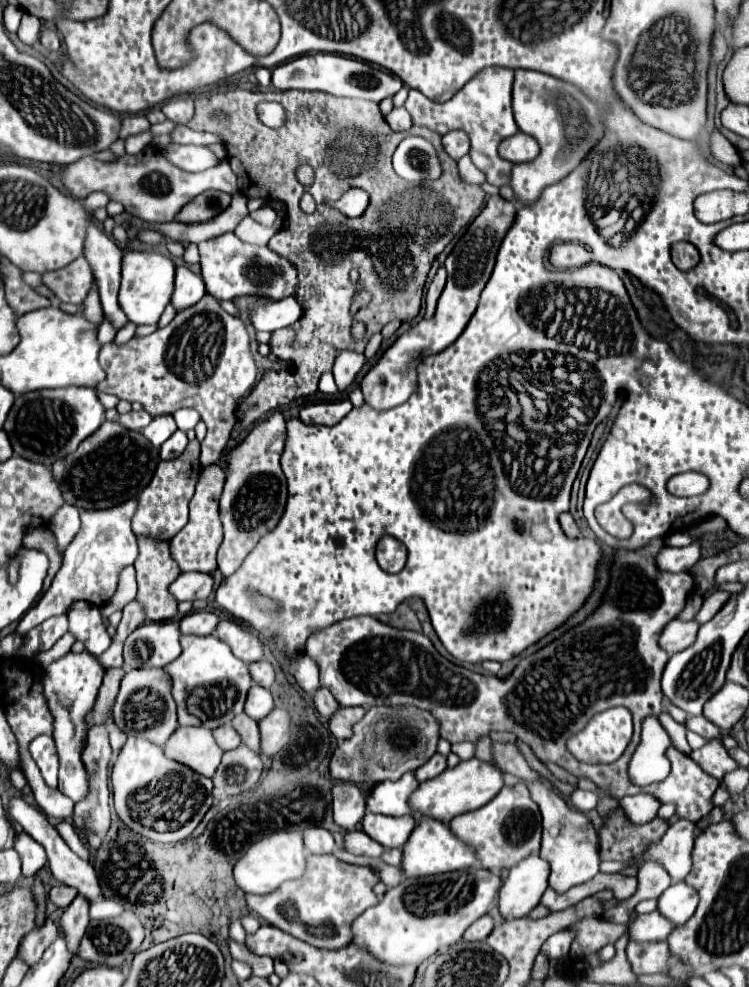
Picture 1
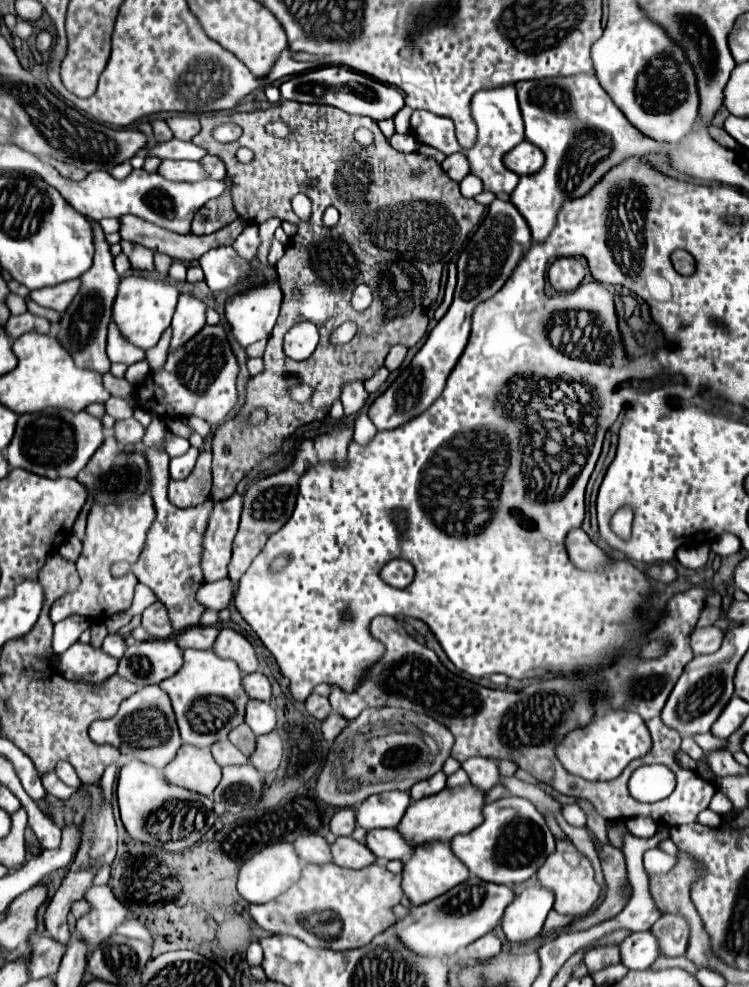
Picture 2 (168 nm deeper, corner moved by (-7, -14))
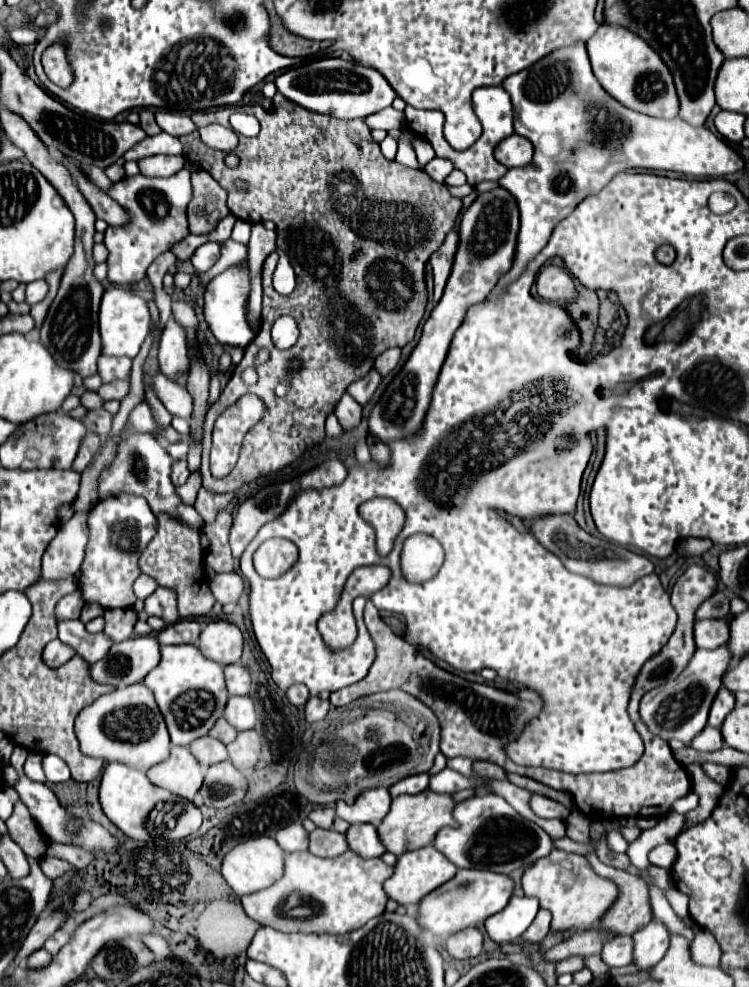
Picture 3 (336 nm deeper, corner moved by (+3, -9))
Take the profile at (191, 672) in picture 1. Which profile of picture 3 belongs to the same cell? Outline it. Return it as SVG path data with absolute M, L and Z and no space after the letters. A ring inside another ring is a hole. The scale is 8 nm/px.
M195 645L161 647L161 663L145 675L143 685L153 691L173 745L189 745L193 739L207 735L215 721L223 715L229 699L223 679L223 665L203 657Z

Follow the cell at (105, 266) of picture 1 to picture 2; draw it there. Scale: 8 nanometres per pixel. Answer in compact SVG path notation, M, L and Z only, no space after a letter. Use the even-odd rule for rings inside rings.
M113 320L109 324L107 354L109 354L111 362L125 362L125 364L133 364L133 362L139 362L145 358L145 352L141 348L135 348L131 342L123 340L123 336Z

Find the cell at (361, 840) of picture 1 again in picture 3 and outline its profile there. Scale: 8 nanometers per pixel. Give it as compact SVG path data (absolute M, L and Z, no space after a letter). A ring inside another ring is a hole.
M315 829L309 833L309 851L317 857L335 857L347 849L349 847L343 833L337 833L333 829Z

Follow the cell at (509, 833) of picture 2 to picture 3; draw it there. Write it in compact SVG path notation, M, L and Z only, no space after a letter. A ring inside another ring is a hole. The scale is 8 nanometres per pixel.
M473 795L455 805L453 817L457 827L445 827L437 831L433 847L457 867L511 873L535 863L553 849L551 837L535 823L523 819L501 795Z

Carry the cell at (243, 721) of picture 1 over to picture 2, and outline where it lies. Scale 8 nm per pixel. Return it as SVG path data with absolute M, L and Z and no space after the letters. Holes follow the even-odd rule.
M241 724L237 728L231 730L229 740L245 754L251 756L251 752L255 752L255 744L257 744L257 736L251 732L251 728L247 724Z

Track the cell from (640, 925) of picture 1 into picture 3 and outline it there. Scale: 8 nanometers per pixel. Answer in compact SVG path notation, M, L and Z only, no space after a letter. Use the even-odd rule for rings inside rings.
M617 935L605 943L601 959L607 967L625 967L633 961L633 941L629 935Z

